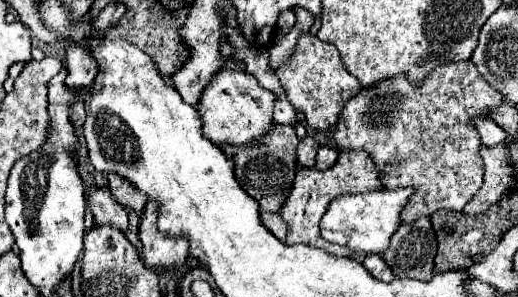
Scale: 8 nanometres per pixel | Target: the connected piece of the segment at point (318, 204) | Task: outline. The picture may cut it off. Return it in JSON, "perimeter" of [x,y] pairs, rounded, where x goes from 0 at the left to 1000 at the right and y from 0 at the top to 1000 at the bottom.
{"perimeter":[[[701,508],[654,515],[654,542],[631,576],[612,576],[608,562],[577,562],[573,589],[569,589],[566,636],[562,636],[554,677],[546,684],[546,704],[539,717],[550,744],[558,744],[554,758],[562,771],[550,818],[558,818],[558,825],[589,818],[589,825],[600,825],[600,832],[620,832],[631,852],[643,852],[643,859],[654,859],[654,865],[678,859],[674,838],[639,832],[631,811],[620,805],[616,737],[624,731],[624,717],[631,710],[635,684],[647,663],[670,657],[670,650],[678,650],[678,657],[681,650],[708,650],[708,643],[724,643],[724,636],[732,636],[732,589],[724,582],[724,556],[720,556],[716,529],[708,529],[708,515],[701,515]]]}

